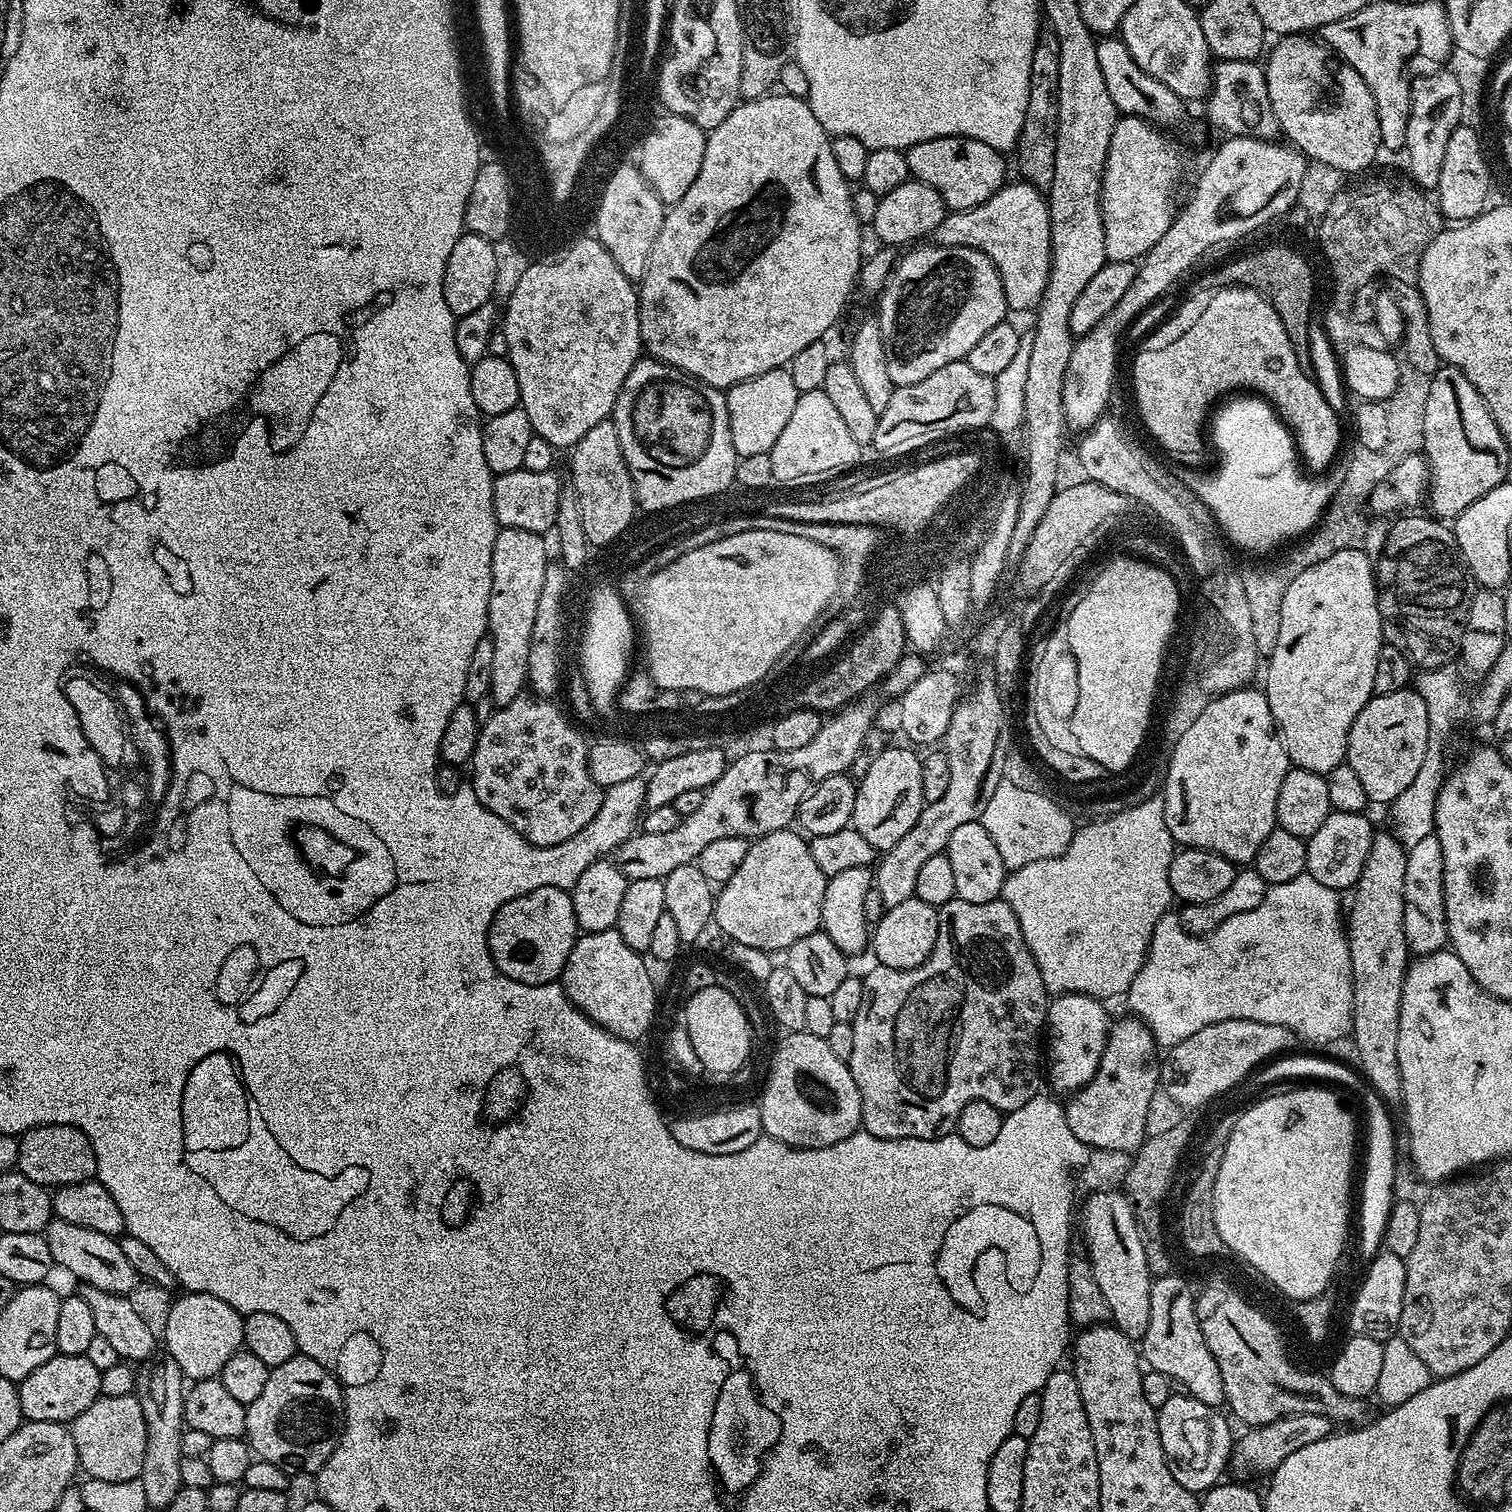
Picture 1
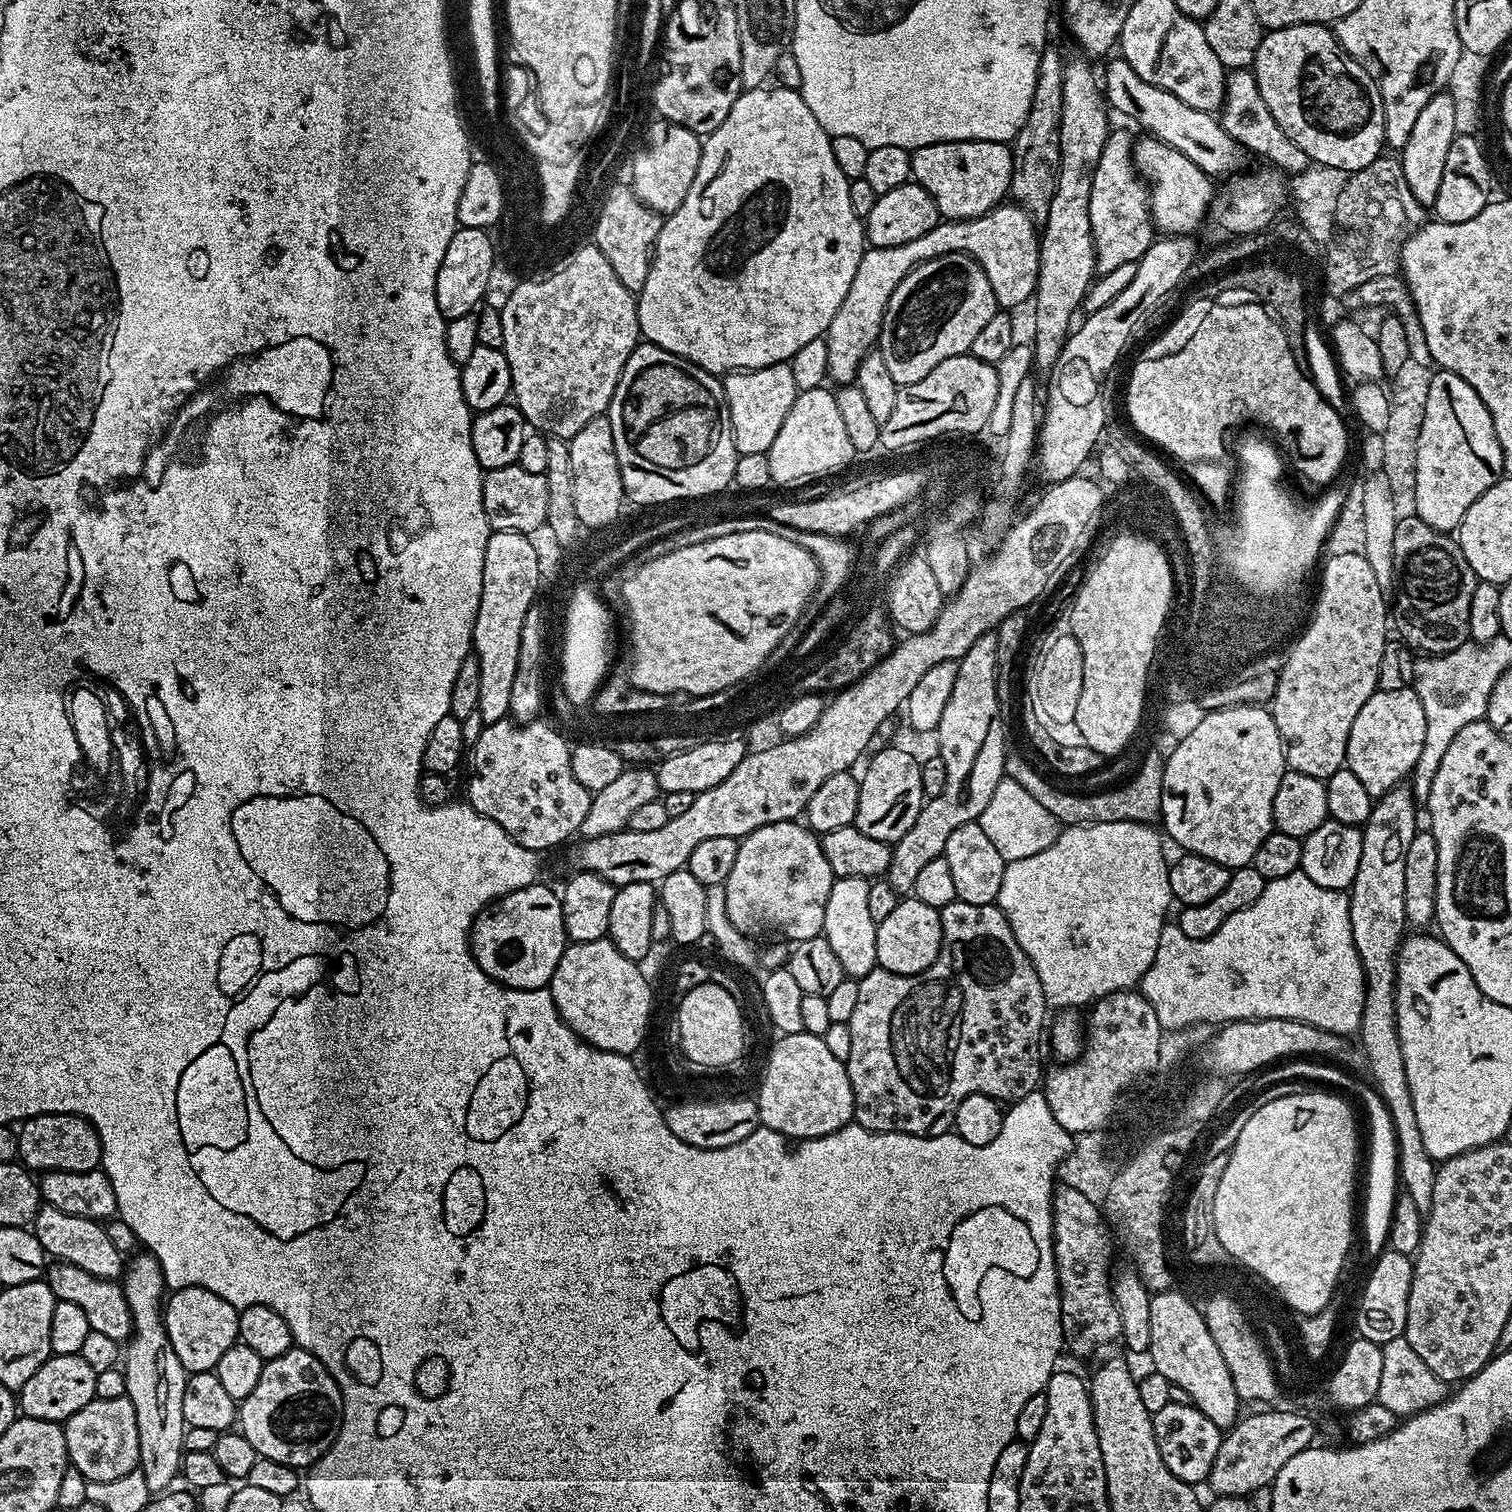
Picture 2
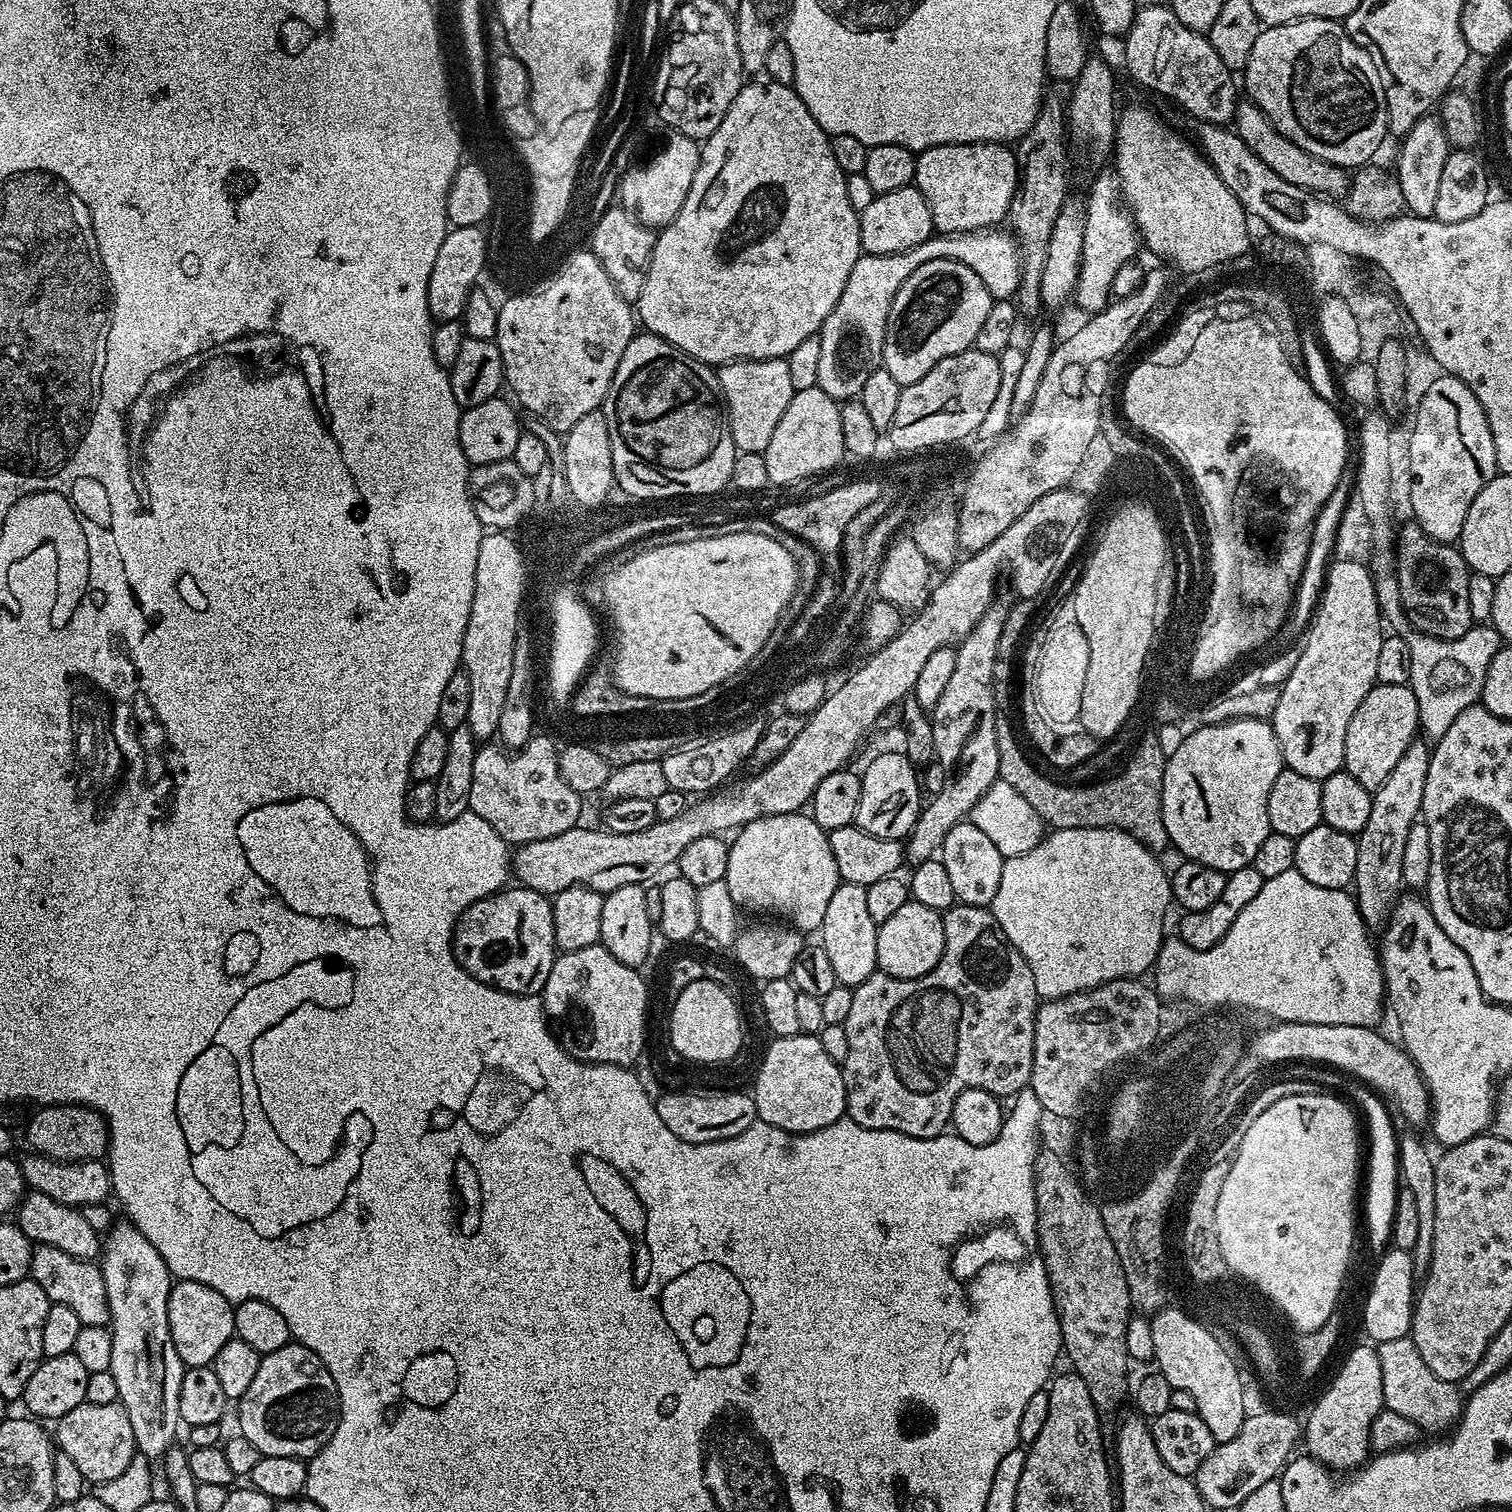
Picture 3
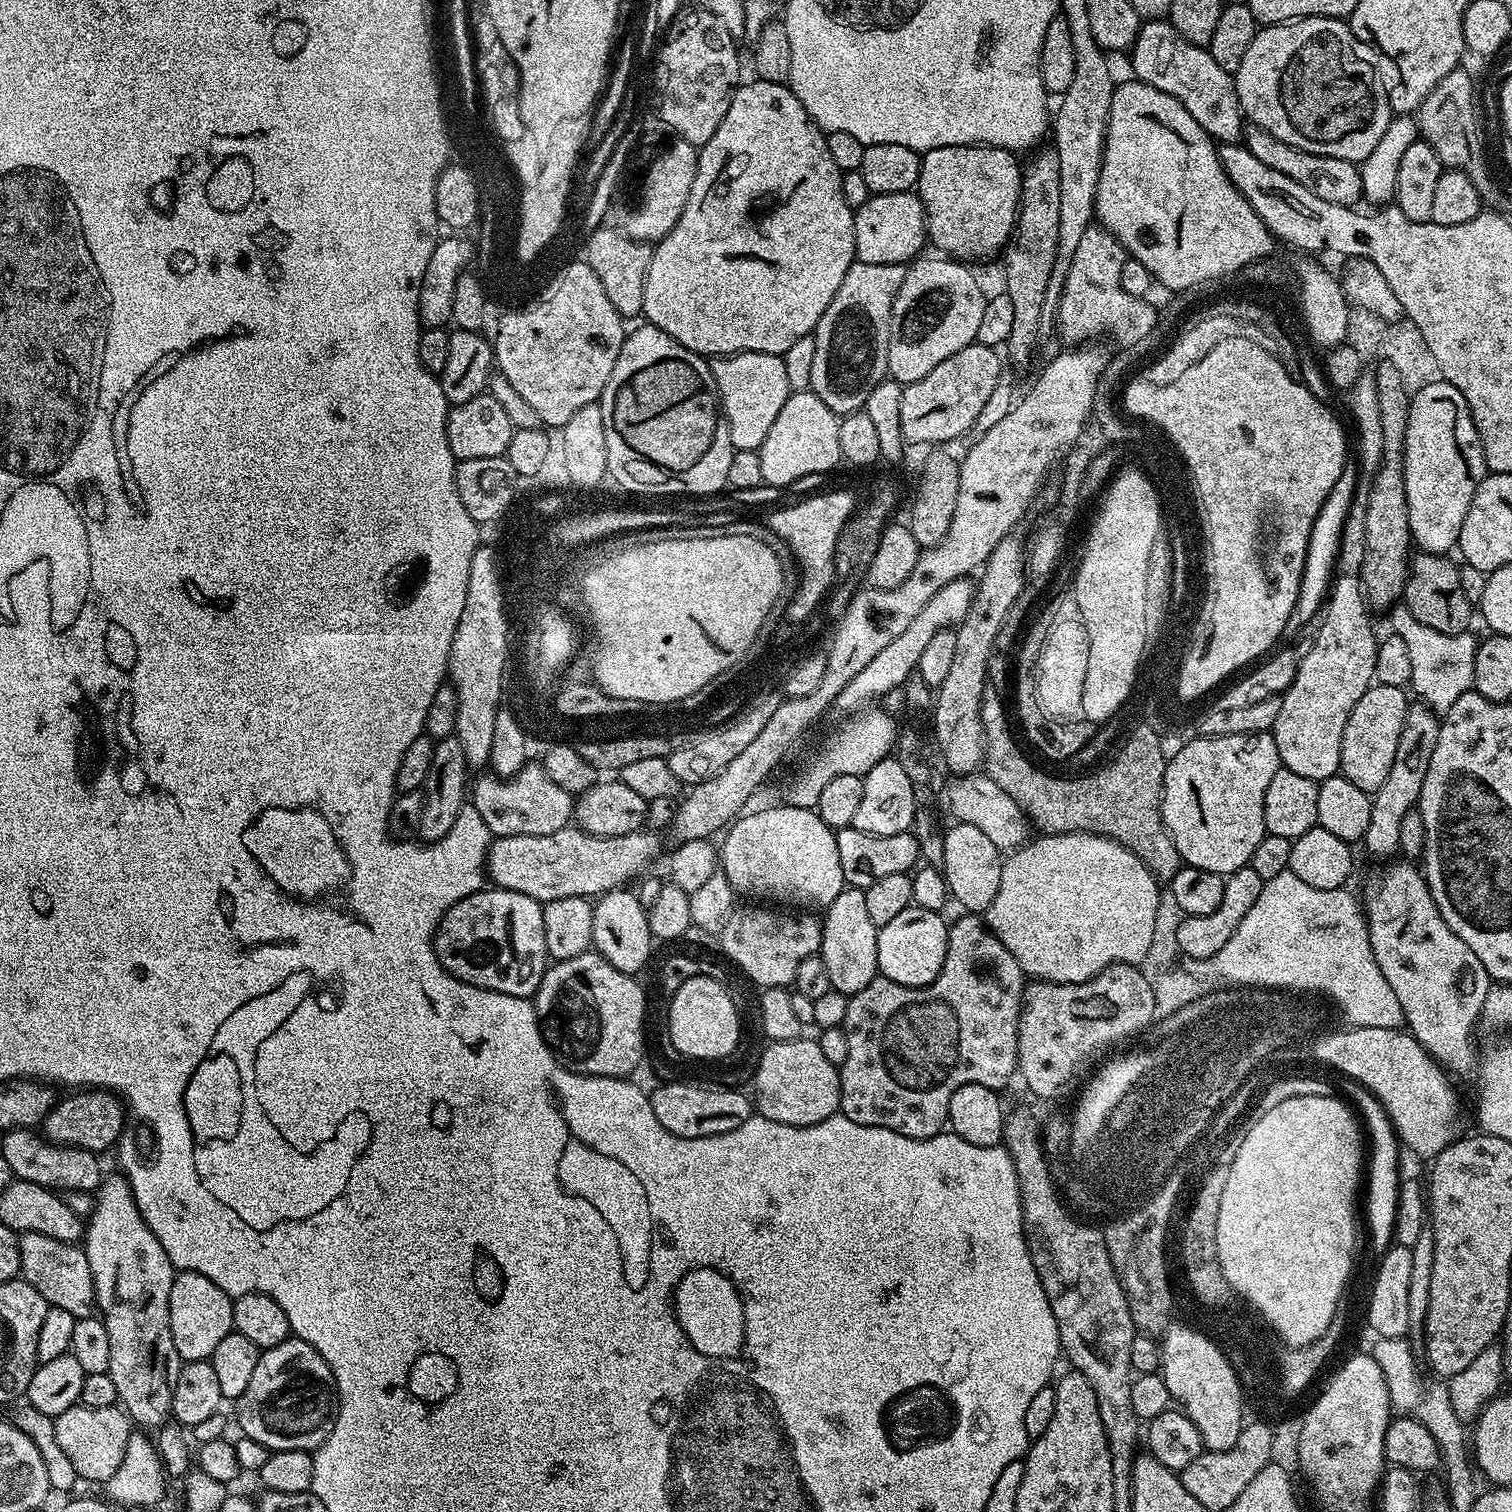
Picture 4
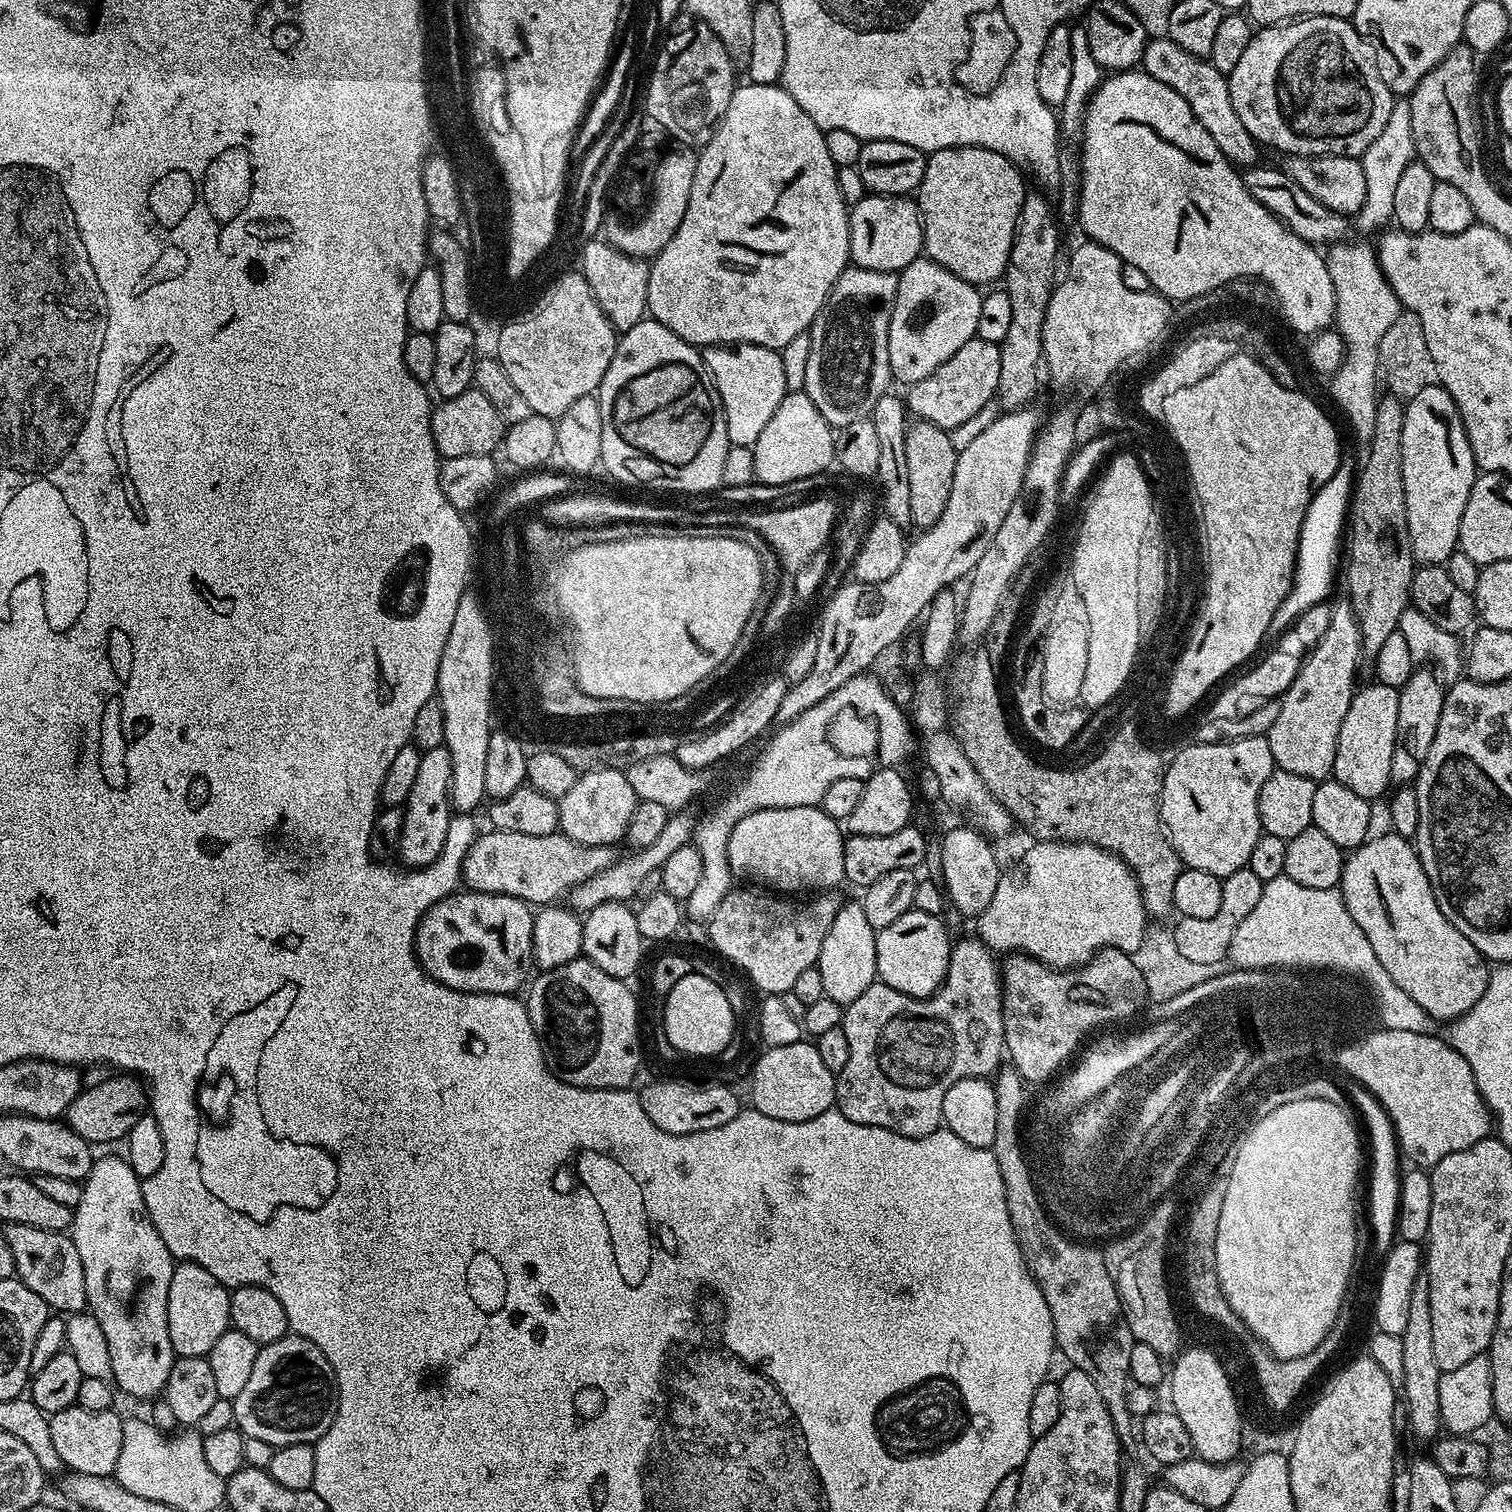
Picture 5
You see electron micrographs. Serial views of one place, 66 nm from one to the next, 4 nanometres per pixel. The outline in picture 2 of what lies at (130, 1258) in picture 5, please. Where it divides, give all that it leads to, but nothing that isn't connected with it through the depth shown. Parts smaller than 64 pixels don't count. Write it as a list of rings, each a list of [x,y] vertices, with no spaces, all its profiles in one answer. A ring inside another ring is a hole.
[[[133,1255],[122,1273],[124,1298],[132,1315],[132,1334],[122,1352],[122,1371],[126,1378],[126,1395],[134,1406],[134,1418],[138,1418],[138,1470],[146,1478],[149,1493],[160,1494],[171,1489],[172,1479],[180,1476],[186,1431],[182,1418],[182,1394],[189,1373],[184,1371],[182,1362],[178,1362],[178,1354],[174,1354],[174,1346],[170,1346],[166,1334],[162,1311],[162,1301],[166,1296],[164,1272],[155,1256],[140,1255]]]

